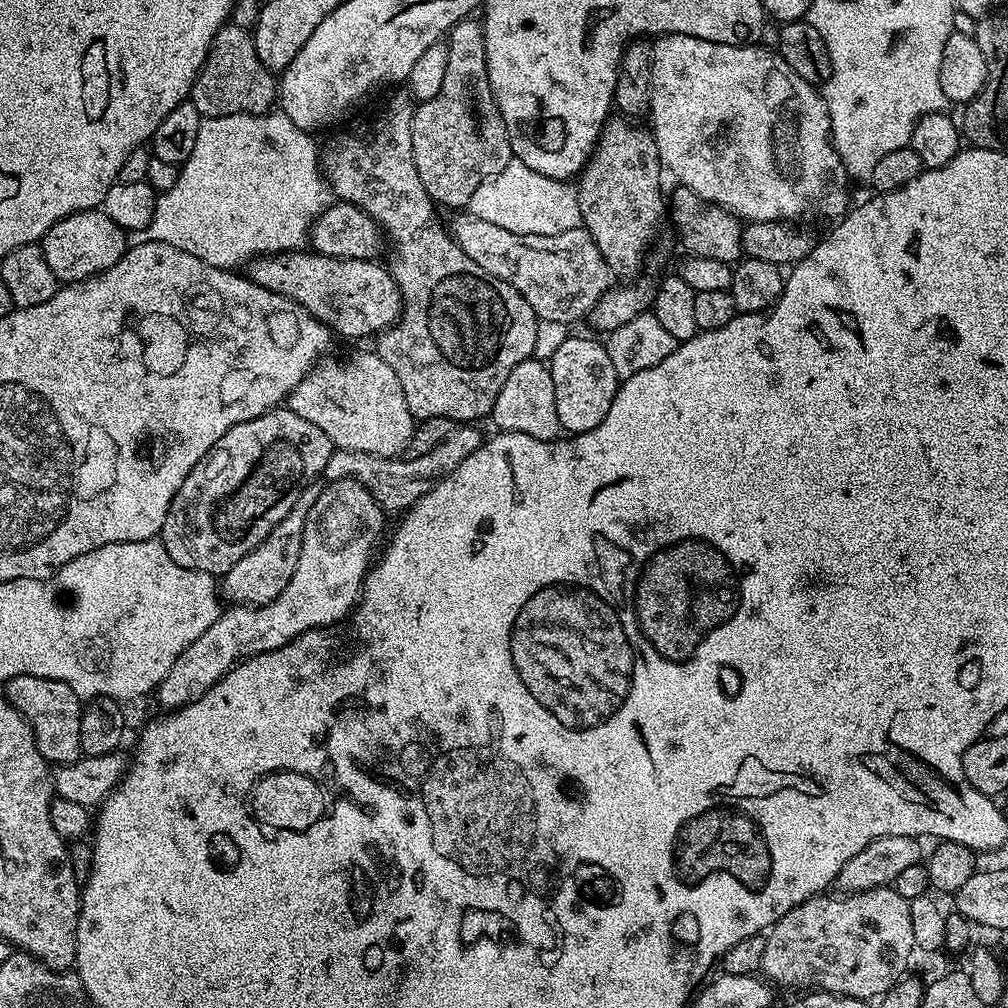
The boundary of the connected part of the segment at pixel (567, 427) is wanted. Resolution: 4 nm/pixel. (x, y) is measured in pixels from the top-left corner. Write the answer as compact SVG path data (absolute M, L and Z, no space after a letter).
M572 336L552 352L550 367L554 378L554 402L558 402L558 422L565 433L594 430L610 410L614 394L622 381L610 362L610 351L588 336Z

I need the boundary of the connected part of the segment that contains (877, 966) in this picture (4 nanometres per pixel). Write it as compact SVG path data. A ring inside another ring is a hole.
M895 887L871 888L851 894L821 894L794 906L779 922L767 929L760 972L773 985L784 988L819 990L838 996L849 996L869 1002L884 996L909 971L908 959L916 948L910 904L896 892Z

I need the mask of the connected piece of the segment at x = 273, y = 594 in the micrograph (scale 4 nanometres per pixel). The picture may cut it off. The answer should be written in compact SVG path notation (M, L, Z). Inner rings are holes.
M319 479L311 480L302 490L298 502L290 506L290 514L270 530L270 534L246 558L234 562L230 570L222 577L222 596L225 601L235 602L237 605L259 606L274 602L282 590L290 582L294 574L294 566L298 566L298 558L302 554L302 532L306 526L306 518L310 514L310 506L320 497L322 484Z

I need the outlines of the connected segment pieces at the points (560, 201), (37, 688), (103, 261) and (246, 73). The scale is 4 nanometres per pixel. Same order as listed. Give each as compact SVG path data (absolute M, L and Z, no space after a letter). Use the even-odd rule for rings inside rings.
M513 158L502 170L502 174L492 176L470 198L466 206L469 216L482 218L482 222L494 222L494 226L502 226L502 230L510 230L514 234L558 234L562 230L574 230L581 227L580 207L578 206L577 185L567 180L555 180L538 174L538 170L530 170L522 161Z
M22 674L7 680L2 692L30 726L38 750L49 765L73 764L80 759L82 755L80 751L82 701L74 694L74 690L70 690L70 686L66 686L66 682Z
M91 208L70 214L62 218L62 222L54 222L39 245L46 254L46 263L50 265L50 270L54 270L57 281L76 284L79 280L110 270L110 266L114 266L114 262L122 259L128 251L130 240L124 229L110 222L103 210Z
M231 22L218 30L208 51L208 59L196 74L192 83L190 102L200 111L201 117L225 116L254 112L263 114L278 100L278 80L258 58L252 45L252 32L234 26Z

